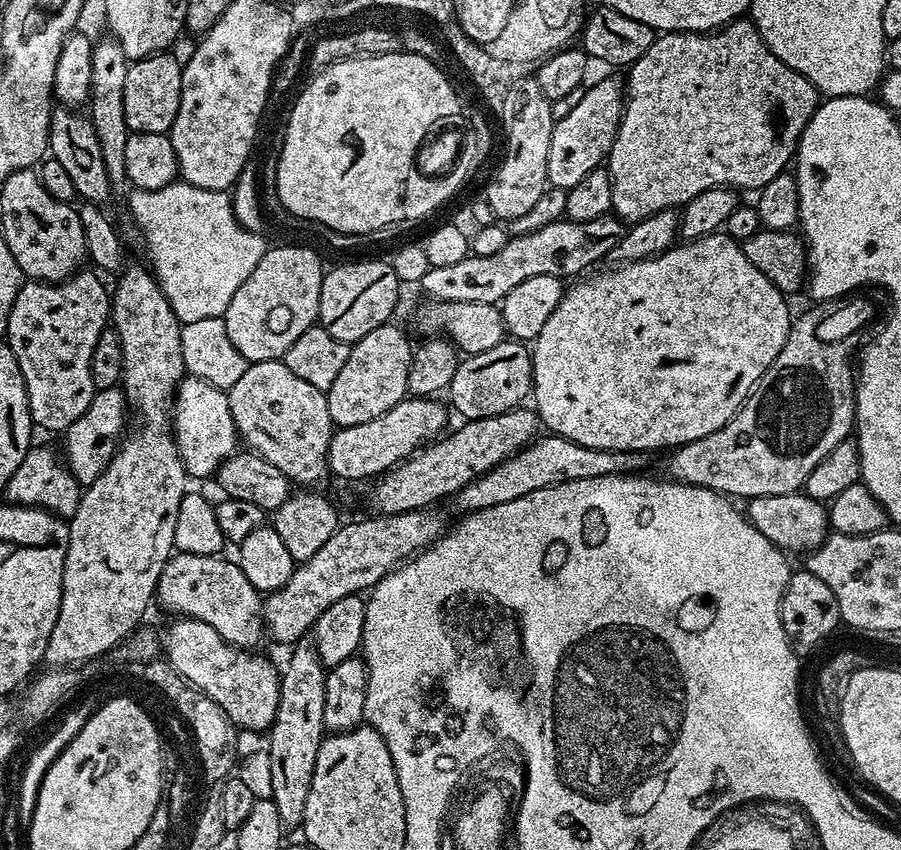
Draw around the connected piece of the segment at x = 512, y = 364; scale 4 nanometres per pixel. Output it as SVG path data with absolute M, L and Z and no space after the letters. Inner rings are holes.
M505 338L501 344L498 346L490 346L490 350L482 350L478 354L473 356L468 356L467 358L461 359L460 364L456 367L456 373L454 378L450 382L450 386L446 390L446 396L449 396L452 399L451 407L454 409L456 407L456 412L463 418L465 421L477 420L478 418L490 418L491 416L497 416L503 412L510 412L513 408L521 407L525 402L524 399L529 399L530 393L532 391L532 354L527 343L521 342L515 338Z

